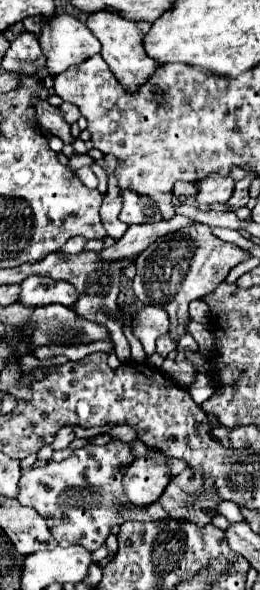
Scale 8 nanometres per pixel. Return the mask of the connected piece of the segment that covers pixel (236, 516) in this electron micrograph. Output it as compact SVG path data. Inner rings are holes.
M223 500L223 502L217 506L217 512L221 512L229 522L239 522L239 520L243 520L239 506L235 506L233 502L225 502L225 500Z

